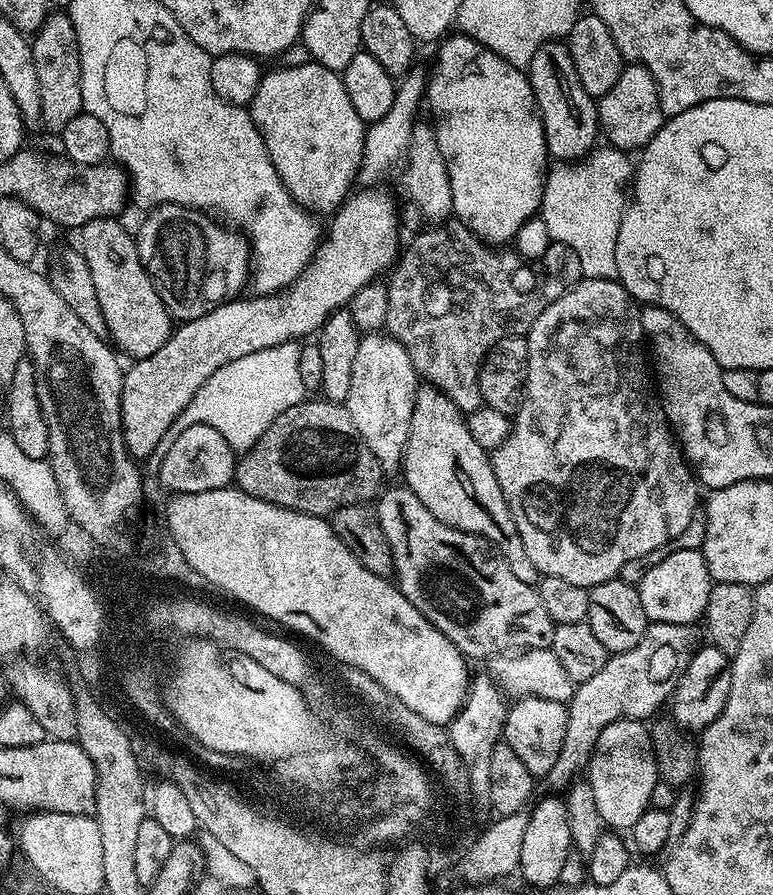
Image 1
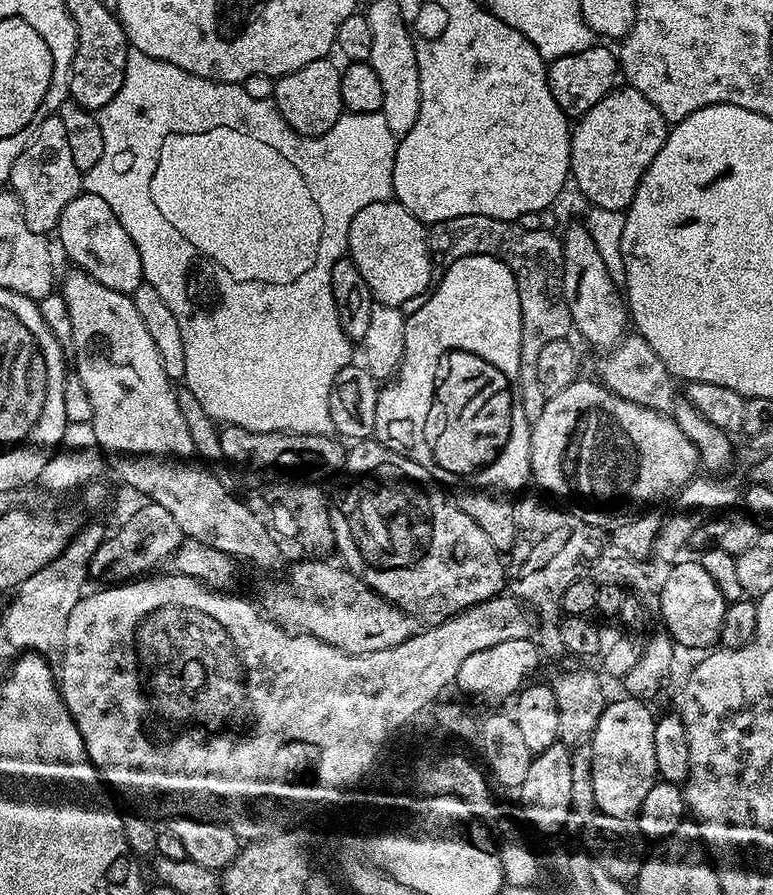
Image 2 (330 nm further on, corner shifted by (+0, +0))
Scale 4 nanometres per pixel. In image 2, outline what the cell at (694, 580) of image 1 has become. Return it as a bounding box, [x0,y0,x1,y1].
[658,559,726,650]

